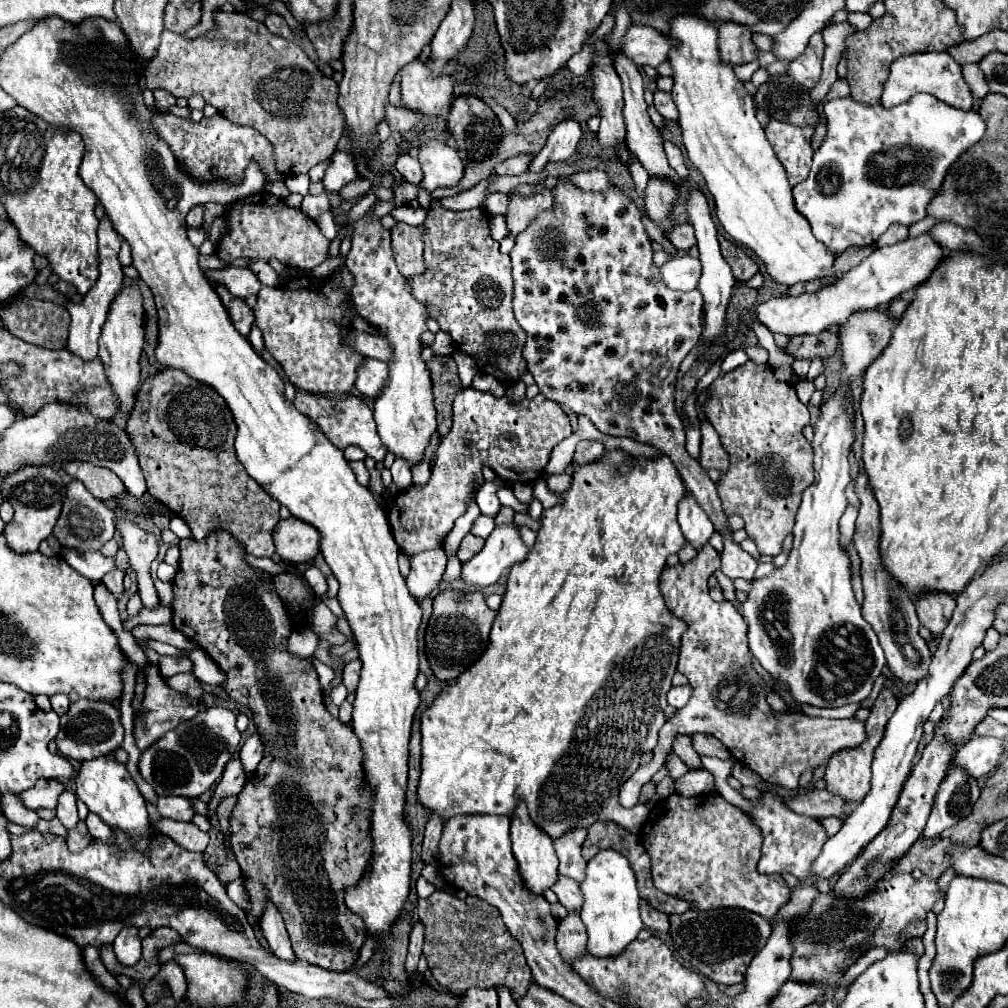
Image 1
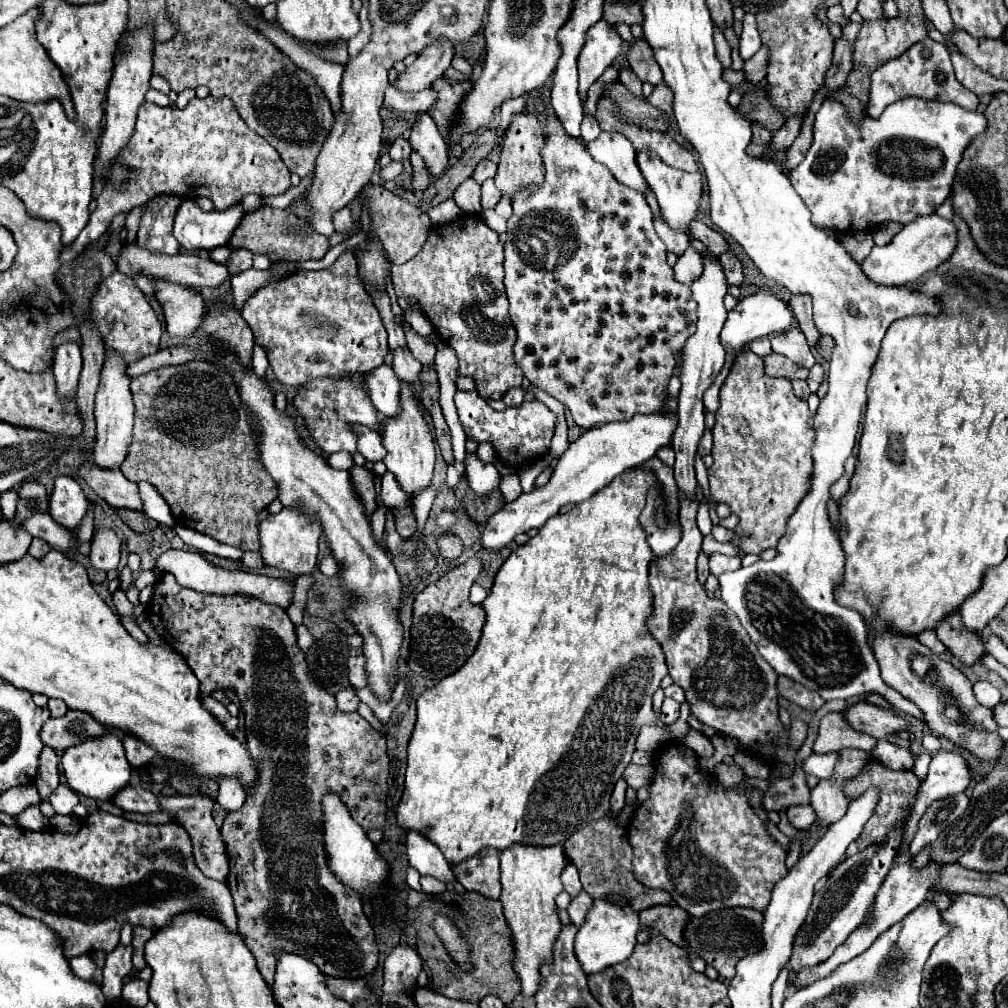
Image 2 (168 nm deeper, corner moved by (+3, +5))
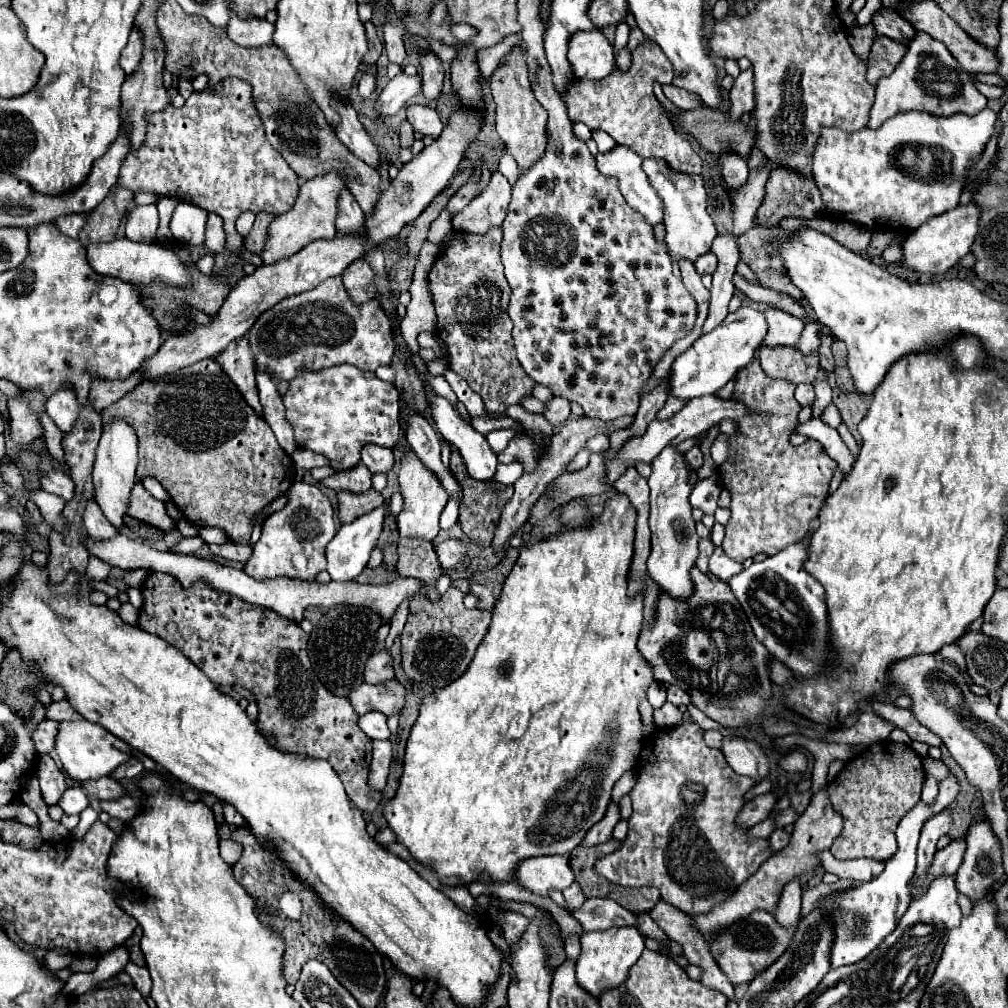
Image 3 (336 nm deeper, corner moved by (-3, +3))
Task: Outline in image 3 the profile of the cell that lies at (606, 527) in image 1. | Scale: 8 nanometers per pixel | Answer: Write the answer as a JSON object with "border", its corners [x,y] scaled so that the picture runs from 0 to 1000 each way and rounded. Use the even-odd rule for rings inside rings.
{"border":[[[616,489],[608,491],[602,499],[600,499],[600,507],[596,513],[592,513],[584,523],[578,523],[578,525],[563,525],[563,527],[557,527],[555,531],[547,531],[543,533],[541,537],[537,539],[531,539],[527,543],[521,543],[517,545],[517,551],[509,563],[509,566],[505,568],[501,580],[499,580],[499,586],[497,586],[497,592],[495,596],[491,598],[491,604],[489,604],[489,616],[485,620],[485,626],[481,630],[481,634],[477,636],[477,640],[473,642],[473,648],[465,660],[465,664],[447,680],[443,680],[441,684],[434,686],[434,688],[428,688],[420,693],[418,701],[416,701],[416,711],[406,727],[406,733],[404,733],[404,743],[402,743],[402,753],[400,753],[400,769],[396,773],[396,783],[392,787],[390,793],[386,793],[380,801],[380,809],[386,816],[386,820],[390,822],[392,830],[394,830],[394,836],[402,838],[404,844],[408,846],[408,850],[426,860],[428,864],[434,866],[436,870],[436,876],[438,878],[443,878],[443,880],[457,880],[457,878],[465,878],[465,876],[471,876],[475,874],[477,868],[485,870],[485,874],[491,874],[491,876],[505,876],[511,872],[511,862],[513,862],[513,856],[517,856],[519,852],[525,852],[525,850],[535,850],[535,848],[564,848],[574,836],[576,832],[580,830],[580,826],[592,816],[598,813],[600,805],[602,805],[602,799],[606,795],[606,783],[610,779],[610,775],[620,767],[620,765],[626,765],[632,761],[634,757],[634,743],[636,743],[636,735],[638,735],[638,727],[636,727],[636,711],[634,711],[634,695],[640,693],[640,686],[642,682],[648,678],[648,668],[646,668],[646,662],[638,656],[638,652],[634,652],[634,644],[632,644],[632,632],[636,628],[636,616],[638,616],[638,594],[636,590],[632,590],[628,596],[622,592],[622,564],[624,564],[624,559],[626,559],[626,553],[628,553],[628,537],[630,537],[630,505],[626,503],[626,499],[622,497],[622,493],[618,493]]]}

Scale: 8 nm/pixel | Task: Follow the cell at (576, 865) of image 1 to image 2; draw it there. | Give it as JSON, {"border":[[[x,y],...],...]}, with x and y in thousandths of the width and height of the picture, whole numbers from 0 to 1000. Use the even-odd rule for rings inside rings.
{"border":[[[563,854],[561,862],[559,862],[559,866],[557,866],[557,876],[559,876],[559,882],[561,882],[566,890],[570,890],[570,888],[576,884],[574,864],[572,864],[572,860],[570,860],[566,854]]]}

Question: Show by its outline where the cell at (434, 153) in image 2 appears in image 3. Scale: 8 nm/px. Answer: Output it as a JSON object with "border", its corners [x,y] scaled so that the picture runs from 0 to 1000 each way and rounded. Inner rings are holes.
{"border":[[[406,104],[404,106],[404,120],[410,124],[412,130],[420,134],[436,136],[439,130],[439,122],[436,118],[436,112],[424,104]]]}

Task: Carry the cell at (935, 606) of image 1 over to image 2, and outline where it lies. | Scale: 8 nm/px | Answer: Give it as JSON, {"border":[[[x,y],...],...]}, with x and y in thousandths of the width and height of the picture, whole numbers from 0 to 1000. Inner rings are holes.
{"border":[[[945,606],[943,610],[939,610],[932,620],[930,620],[930,632],[938,638],[938,642],[951,652],[953,656],[957,656],[959,660],[967,658],[975,648],[975,638],[971,630],[959,628],[957,622],[953,622],[953,612],[949,606]]]}

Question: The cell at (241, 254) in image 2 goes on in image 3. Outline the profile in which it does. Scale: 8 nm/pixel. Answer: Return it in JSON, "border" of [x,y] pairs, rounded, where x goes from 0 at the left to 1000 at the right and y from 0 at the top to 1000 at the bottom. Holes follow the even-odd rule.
{"border":[[[227,78],[223,82],[223,88],[209,86],[199,92],[191,90],[180,108],[168,104],[166,108],[146,116],[148,124],[144,144],[140,144],[138,148],[134,148],[134,152],[128,152],[124,156],[118,172],[118,184],[130,188],[132,191],[150,189],[154,193],[176,195],[203,209],[215,211],[223,223],[225,245],[233,253],[237,253],[237,247],[241,245],[241,235],[237,235],[237,231],[233,229],[235,215],[241,209],[263,209],[269,213],[285,211],[293,203],[297,182],[293,170],[285,164],[285,160],[281,160],[277,150],[273,150],[263,140],[263,128],[249,96],[249,84],[235,78]]]}

